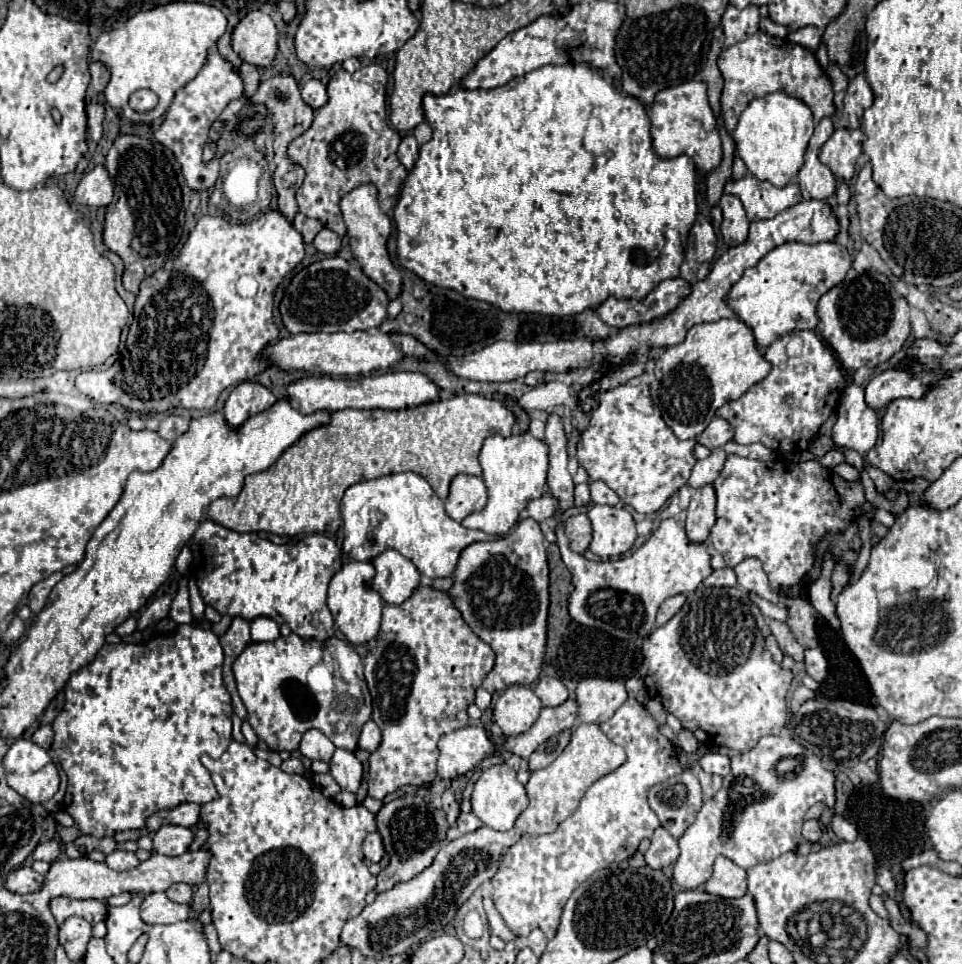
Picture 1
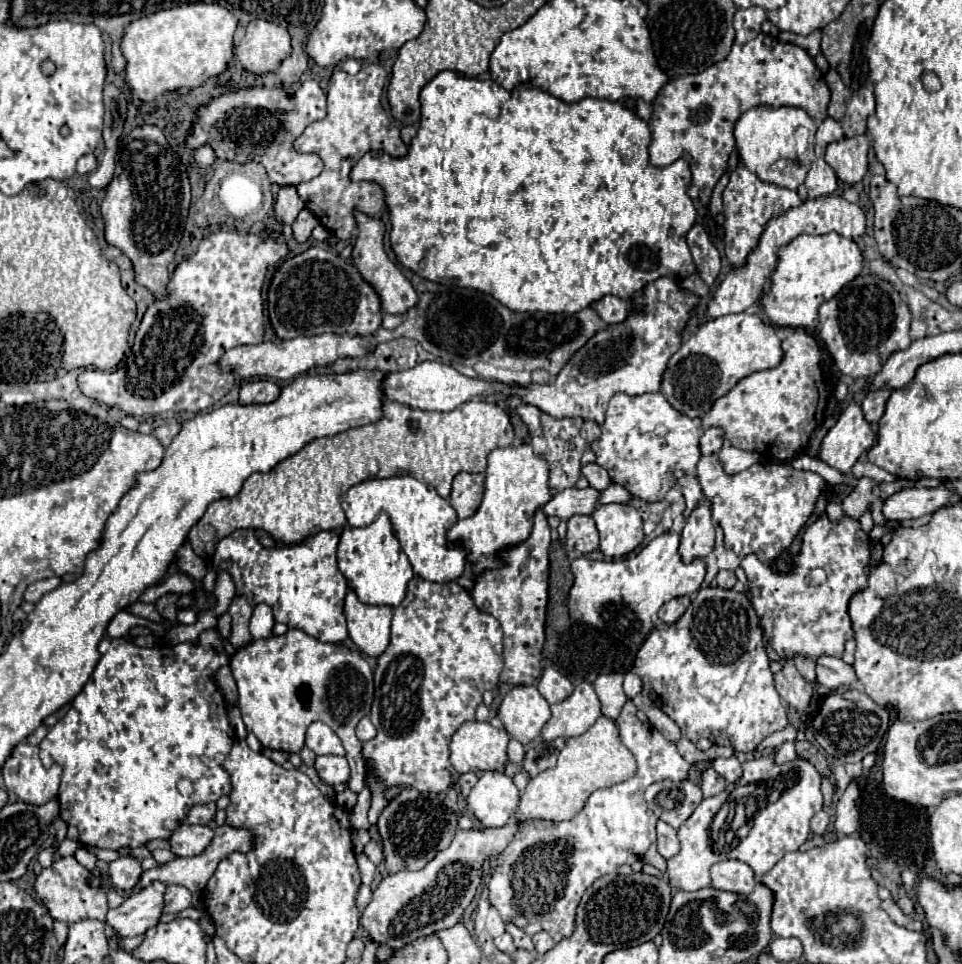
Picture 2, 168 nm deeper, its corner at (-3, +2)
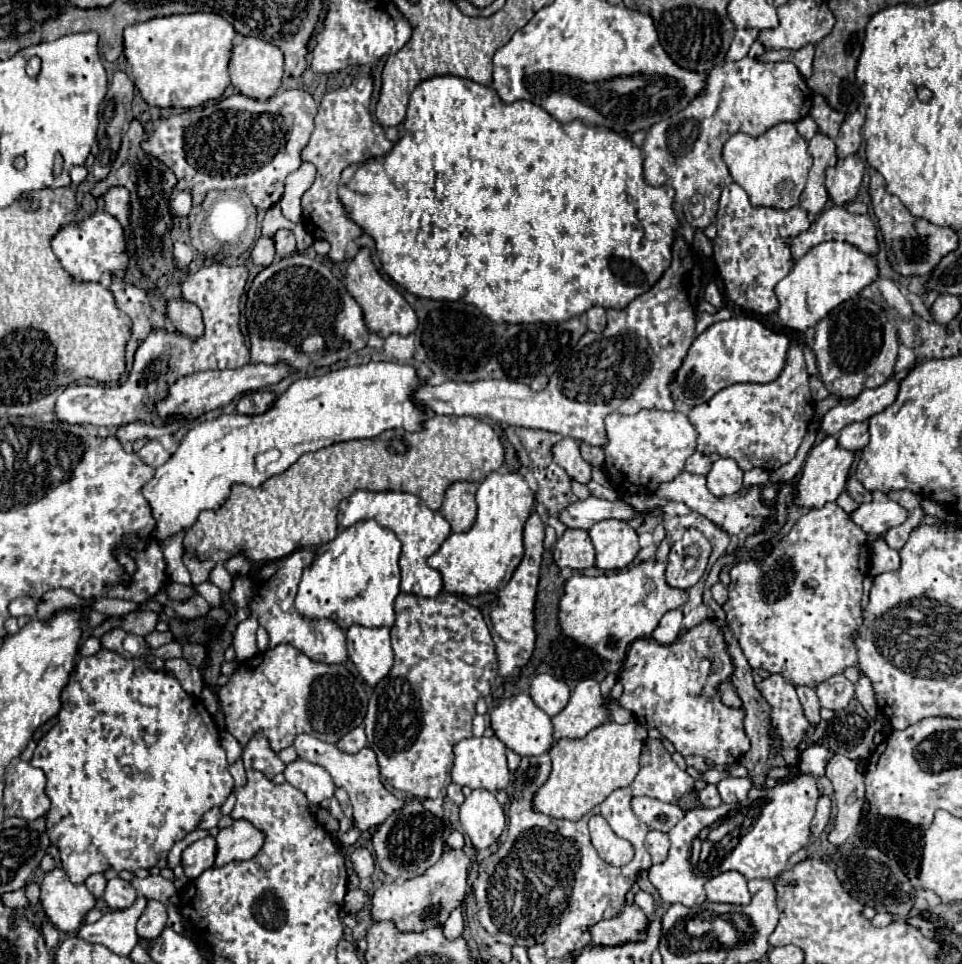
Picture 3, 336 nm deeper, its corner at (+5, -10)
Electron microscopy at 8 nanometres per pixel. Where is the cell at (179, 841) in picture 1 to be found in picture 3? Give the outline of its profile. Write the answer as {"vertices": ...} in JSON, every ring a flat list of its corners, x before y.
{"vertices":[[204,837,204,839,194,841,182,851,180,865,184,867,184,873,188,875,188,879,196,879,202,871,214,865,214,855,216,855,214,837]]}

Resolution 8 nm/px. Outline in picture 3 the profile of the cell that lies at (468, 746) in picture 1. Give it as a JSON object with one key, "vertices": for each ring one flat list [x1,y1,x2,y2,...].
{"vertices":[[468,737,456,743,454,747,454,763,452,763,452,781,456,785,466,785,470,789,486,789,500,791,510,783,510,773,506,767,506,747,498,737]]}

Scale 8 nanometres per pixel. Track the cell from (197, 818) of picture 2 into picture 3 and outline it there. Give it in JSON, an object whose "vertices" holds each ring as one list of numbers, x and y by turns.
{"vertices":[[214,807,214,809,210,809,210,811,206,811,204,815,202,815,202,821,200,821,200,829,212,829,212,827,216,827,218,825,218,821,220,821,220,809,218,807]]}

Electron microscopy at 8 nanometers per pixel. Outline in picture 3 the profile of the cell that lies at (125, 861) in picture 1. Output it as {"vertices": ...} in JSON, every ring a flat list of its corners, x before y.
{"vertices":[[116,877,108,881,104,891,104,901,108,903,110,909,126,909,136,901,136,891,128,881]]}

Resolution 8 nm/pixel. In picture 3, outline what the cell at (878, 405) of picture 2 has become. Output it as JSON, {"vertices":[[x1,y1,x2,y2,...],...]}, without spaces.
{"vertices":[[854,421,840,431,838,445,842,445,842,449,860,451,868,445,868,437,870,437,868,435,868,423,866,421]]}

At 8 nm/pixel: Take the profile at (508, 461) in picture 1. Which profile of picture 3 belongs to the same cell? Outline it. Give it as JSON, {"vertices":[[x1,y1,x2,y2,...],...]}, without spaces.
{"vertices":[[492,471,480,483,476,503,478,517,472,529,452,533,428,559,428,565,442,573,446,591,470,597,478,593,494,593,510,581,524,555,524,523,536,509,536,497,522,473]]}

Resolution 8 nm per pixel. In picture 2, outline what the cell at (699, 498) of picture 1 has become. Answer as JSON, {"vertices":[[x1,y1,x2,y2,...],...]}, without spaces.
{"vertices":[[702,501,692,515,688,517,684,531,682,531,682,541,680,541,680,557,684,563,690,563,694,559,704,559,708,553,714,549,714,525,712,525,712,511,710,511,710,501]]}

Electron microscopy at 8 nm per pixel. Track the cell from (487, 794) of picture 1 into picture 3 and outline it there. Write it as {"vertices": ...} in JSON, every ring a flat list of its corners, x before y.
{"vertices":[[474,789,460,807,460,825,476,849,486,849,496,843,506,827,504,807,494,793]]}

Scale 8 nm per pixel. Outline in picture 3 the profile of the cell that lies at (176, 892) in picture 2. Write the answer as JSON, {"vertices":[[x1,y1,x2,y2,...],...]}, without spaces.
{"vertices":[[148,901,142,917,138,919,136,931,142,939,150,941,154,937,158,937,162,933,162,929,166,927,168,921,168,913,166,913,166,905,162,901]]}

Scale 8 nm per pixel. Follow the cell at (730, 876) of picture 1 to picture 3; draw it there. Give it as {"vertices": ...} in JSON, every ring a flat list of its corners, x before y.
{"vertices":[[726,871,712,877,706,883,706,897,716,903,736,903,736,905,750,903,746,879,738,871]]}

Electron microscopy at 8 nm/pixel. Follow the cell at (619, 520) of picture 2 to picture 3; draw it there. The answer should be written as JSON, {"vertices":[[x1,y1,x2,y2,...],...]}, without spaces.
{"vertices":[[604,519,588,533,596,549,596,567,604,571,630,565,640,551,638,535,626,521]]}

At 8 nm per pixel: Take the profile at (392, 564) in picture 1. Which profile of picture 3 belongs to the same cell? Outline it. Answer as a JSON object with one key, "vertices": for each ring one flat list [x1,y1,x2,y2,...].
{"vertices":[[358,521,336,539,316,549,316,559,304,571,296,609,306,617,328,617,342,629,358,623,366,627,392,627,394,599,400,593,400,541,376,521]]}

